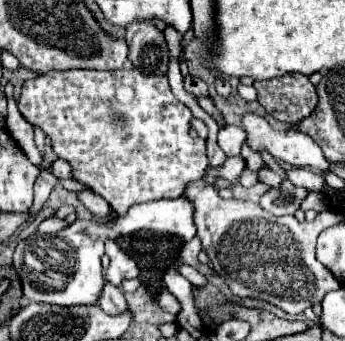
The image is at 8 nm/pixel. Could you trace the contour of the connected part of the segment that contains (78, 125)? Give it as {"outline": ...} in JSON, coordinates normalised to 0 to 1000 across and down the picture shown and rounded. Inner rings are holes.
{"outline":[[[397,199],[328,211],[148,205],[67,246],[49,311],[84,364],[119,375],[148,405],[165,463],[206,481],[212,528],[241,534],[258,557],[299,575],[339,628],[362,628],[374,604],[403,592],[519,581],[542,534],[594,522],[606,487],[594,416],[548,399],[559,328],[501,282],[478,217],[426,223],[397,211]]]}

